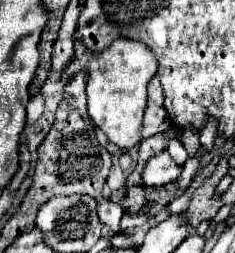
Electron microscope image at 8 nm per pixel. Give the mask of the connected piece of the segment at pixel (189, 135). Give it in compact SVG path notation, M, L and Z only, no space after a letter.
M187 124L187 126L181 130L179 140L181 140L181 142L185 144L185 148L189 150L189 156L195 154L195 150L199 148L199 134L197 134L197 130L195 130L191 124Z

